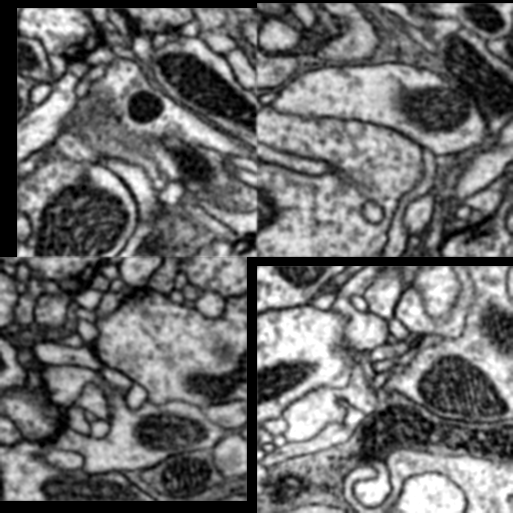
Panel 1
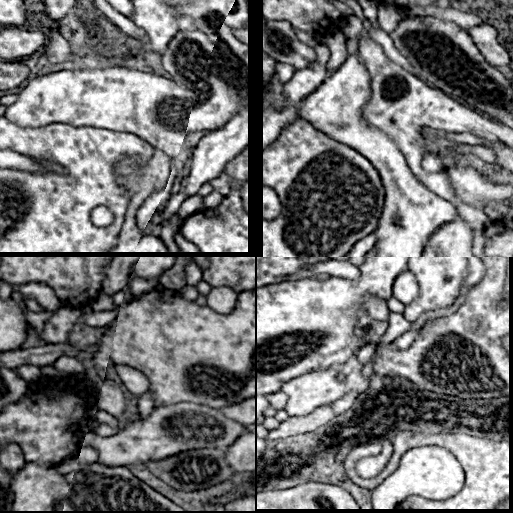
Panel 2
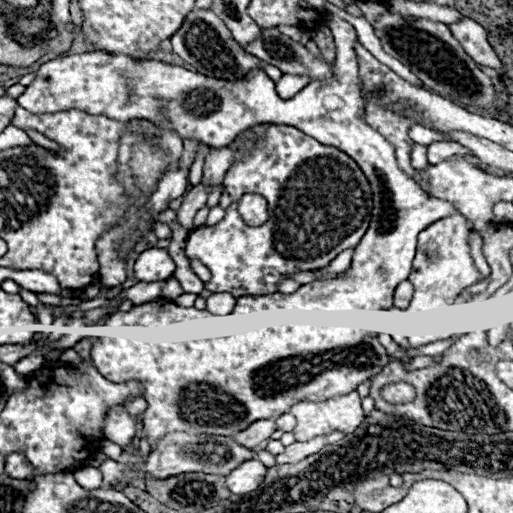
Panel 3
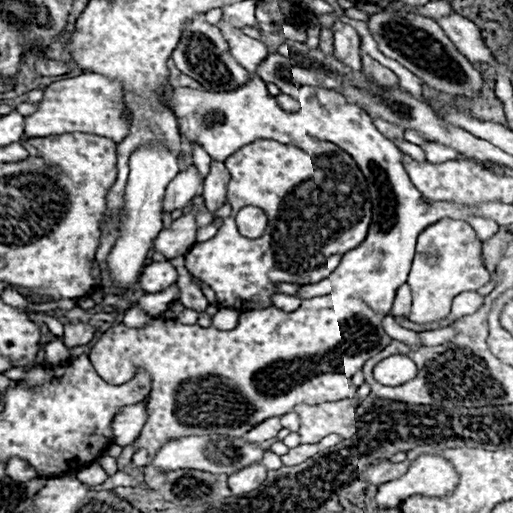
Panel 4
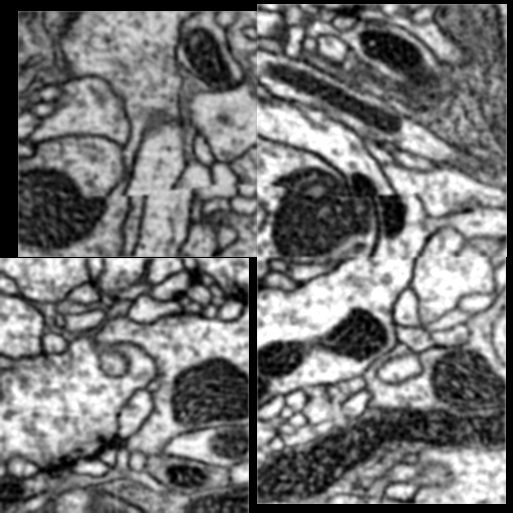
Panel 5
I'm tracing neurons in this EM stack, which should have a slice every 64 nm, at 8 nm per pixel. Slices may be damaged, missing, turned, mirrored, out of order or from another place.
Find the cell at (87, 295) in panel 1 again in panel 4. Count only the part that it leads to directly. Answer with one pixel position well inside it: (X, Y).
(154, 305)

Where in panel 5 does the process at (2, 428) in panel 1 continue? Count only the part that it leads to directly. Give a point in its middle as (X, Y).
(18, 467)

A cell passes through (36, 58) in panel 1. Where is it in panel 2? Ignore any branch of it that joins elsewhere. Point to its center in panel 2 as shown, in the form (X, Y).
(277, 39)

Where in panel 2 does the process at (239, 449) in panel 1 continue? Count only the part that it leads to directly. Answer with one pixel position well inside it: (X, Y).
(248, 453)

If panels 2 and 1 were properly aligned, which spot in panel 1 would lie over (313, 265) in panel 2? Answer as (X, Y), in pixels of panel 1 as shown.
(314, 290)

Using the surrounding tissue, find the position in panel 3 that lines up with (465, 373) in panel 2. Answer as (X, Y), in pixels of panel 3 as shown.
(468, 406)

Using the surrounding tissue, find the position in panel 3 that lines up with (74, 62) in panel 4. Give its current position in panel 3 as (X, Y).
(72, 41)

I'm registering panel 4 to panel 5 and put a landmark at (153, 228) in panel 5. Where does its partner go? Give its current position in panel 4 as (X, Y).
(126, 228)

